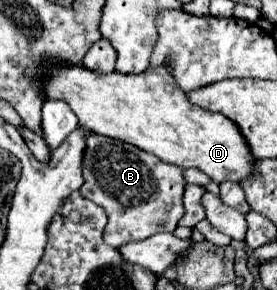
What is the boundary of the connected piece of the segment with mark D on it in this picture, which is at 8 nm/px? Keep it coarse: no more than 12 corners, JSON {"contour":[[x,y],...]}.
{"contour":[[59,65],[47,99],[97,135],[217,183],[255,173],[239,127],[165,67]]}

